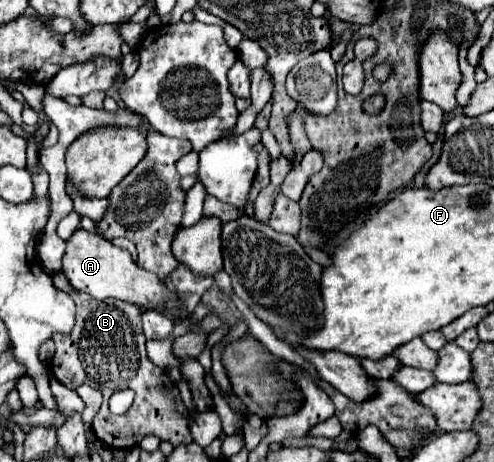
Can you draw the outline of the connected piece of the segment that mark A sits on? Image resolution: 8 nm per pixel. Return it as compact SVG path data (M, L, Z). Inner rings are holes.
M78 228L72 234L72 238L66 242L66 256L62 262L62 272L66 274L66 278L78 292L86 292L96 300L116 298L122 302L130 302L138 308L150 308L150 310L158 308L158 310L162 310L162 314L166 314L174 322L176 322L176 316L180 316L178 308L180 308L182 300L178 298L176 292L170 292L166 288L166 284L162 280L158 280L158 276L154 272L140 268L132 260L128 250L118 248L112 242L102 240L98 234L86 232L82 228Z

